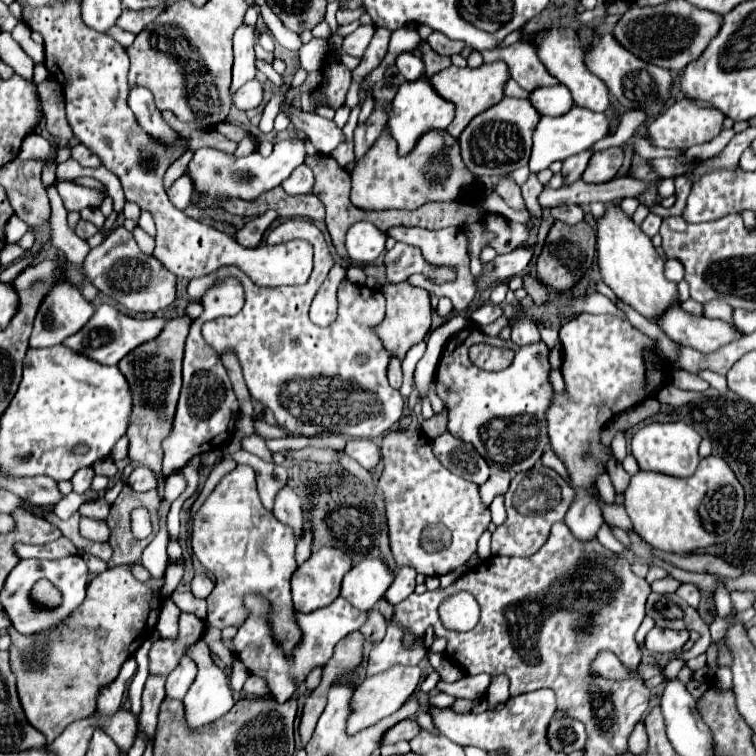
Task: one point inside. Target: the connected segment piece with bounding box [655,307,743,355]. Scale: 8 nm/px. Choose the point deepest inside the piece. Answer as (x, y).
(706, 335)

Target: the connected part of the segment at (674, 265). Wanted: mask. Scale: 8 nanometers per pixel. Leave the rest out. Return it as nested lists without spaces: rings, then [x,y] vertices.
[[[667,259],[667,263],[665,263],[665,277],[669,281],[679,283],[683,279],[683,275],[685,275],[685,269],[683,269],[681,261],[679,259]]]

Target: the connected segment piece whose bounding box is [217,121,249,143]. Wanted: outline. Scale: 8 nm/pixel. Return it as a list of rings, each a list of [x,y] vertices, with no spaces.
[[[227,121],[219,123],[219,125],[217,125],[217,131],[219,131],[221,135],[225,135],[227,139],[237,141],[237,143],[241,143],[241,141],[243,141],[243,137],[247,137],[247,135],[249,135],[249,133],[247,133],[245,129],[241,129],[239,125],[233,125],[233,123],[227,123]]]

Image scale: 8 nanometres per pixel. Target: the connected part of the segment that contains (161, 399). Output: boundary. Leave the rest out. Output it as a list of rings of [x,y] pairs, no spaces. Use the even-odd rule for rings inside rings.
[[[189,315],[169,319],[169,325],[165,325],[157,339],[133,349],[133,353],[125,355],[119,365],[133,393],[133,417],[127,429],[129,461],[135,465],[145,465],[155,473],[161,473],[161,441],[171,429],[177,397],[181,391],[181,363],[191,323],[193,319]]]

